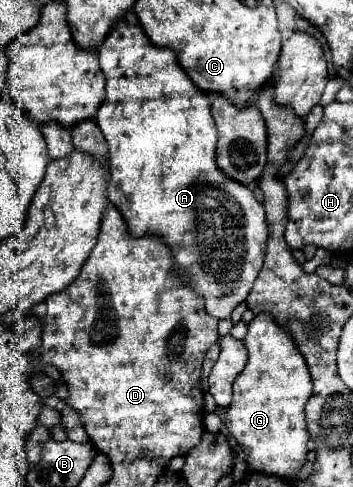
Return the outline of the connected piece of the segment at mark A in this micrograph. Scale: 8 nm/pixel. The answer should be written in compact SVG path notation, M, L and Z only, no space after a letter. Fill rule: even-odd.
M123 20L115 22L113 30L107 34L107 38L103 40L103 44L99 46L99 66L105 74L107 86L105 86L105 102L99 108L95 120L109 144L109 188L107 188L107 198L121 210L127 228L133 236L143 236L143 234L157 234L163 236L165 242L169 244L173 256L175 256L175 266L189 278L189 286L195 288L203 298L205 298L205 308L211 316L215 318L229 318L233 308L243 302L263 266L263 256L265 256L265 242L267 242L267 222L265 222L265 210L263 204L255 200L253 192L249 190L249 186L245 184L235 184L235 180L227 180L227 176L223 176L223 172L219 172L219 166L215 164L215 144L217 144L217 132L215 132L215 122L211 116L211 100L209 94L199 90L191 78L185 74L185 70L181 68L181 64L177 62L175 52L167 50L167 48L155 48L155 44L151 44L151 40L147 40L145 32L141 30L141 26L137 24L127 24Z

